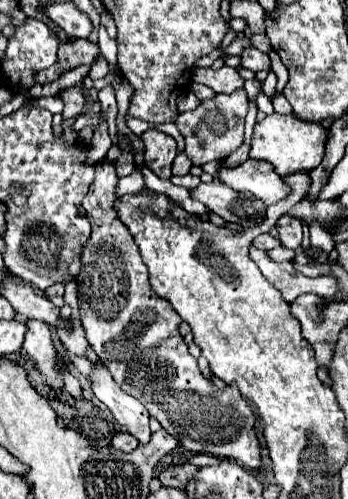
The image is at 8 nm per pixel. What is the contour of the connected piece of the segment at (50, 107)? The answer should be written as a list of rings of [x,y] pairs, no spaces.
[[[59,96],[54,97],[39,97],[33,100],[26,100],[23,106],[39,106],[39,108],[45,108],[53,115],[62,113],[64,104]]]

